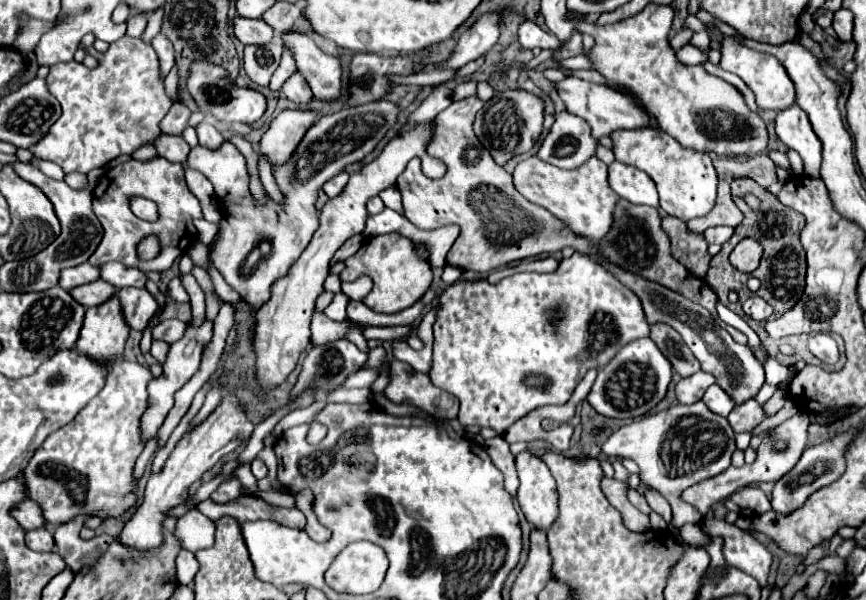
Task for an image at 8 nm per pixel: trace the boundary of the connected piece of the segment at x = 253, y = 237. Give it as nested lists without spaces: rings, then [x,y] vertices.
[[[377,100],[317,118],[291,160],[283,168],[273,170],[279,188],[285,192],[283,204],[269,200],[267,206],[257,206],[253,202],[249,194],[247,162],[231,142],[225,142],[217,150],[203,146],[191,148],[187,166],[209,178],[219,202],[227,212],[227,218],[221,220],[219,238],[213,242],[209,252],[211,262],[245,302],[249,302],[253,308],[259,308],[271,298],[271,284],[289,272],[291,264],[301,256],[319,228],[315,210],[317,190],[335,174],[339,174],[347,164],[367,158],[377,142],[387,134],[387,130],[395,126],[397,112],[399,108],[395,104]]]

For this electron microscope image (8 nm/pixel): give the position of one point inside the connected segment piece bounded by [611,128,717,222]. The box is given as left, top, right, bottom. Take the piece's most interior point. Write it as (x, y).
(686, 181)

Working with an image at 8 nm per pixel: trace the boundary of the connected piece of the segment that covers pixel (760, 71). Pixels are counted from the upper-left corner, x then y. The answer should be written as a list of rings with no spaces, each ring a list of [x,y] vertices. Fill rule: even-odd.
[[[721,34],[719,50],[721,50],[719,66],[727,72],[737,74],[753,90],[753,94],[757,96],[757,106],[759,108],[783,110],[783,108],[789,108],[795,102],[795,86],[793,86],[791,78],[787,76],[785,68],[781,66],[781,62],[775,56],[765,54],[765,52],[757,52],[757,50],[745,46],[735,36],[727,36],[727,34]]]

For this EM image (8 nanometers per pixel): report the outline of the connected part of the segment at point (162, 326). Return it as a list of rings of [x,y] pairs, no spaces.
[[[161,320],[155,328],[153,328],[153,338],[155,340],[165,340],[169,344],[173,344],[175,340],[183,338],[183,332],[185,332],[187,324],[181,322],[181,320]]]

